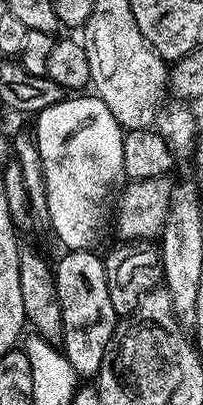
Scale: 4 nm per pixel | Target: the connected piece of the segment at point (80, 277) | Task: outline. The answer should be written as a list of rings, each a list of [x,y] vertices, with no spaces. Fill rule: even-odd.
[[[71,251],[64,254],[63,265],[56,266],[55,276],[57,283],[57,294],[61,302],[69,297],[69,305],[77,305],[77,309],[93,309],[93,313],[99,315],[99,328],[97,328],[98,337],[65,337],[63,352],[65,357],[70,361],[71,367],[74,368],[78,378],[93,377],[101,369],[101,364],[105,361],[107,339],[113,333],[113,328],[119,324],[117,312],[111,305],[111,295],[109,294],[109,273],[107,265],[101,257],[96,261],[93,258],[98,255],[92,252],[90,257],[75,257]],[[77,289],[77,293],[73,293]],[[81,345],[98,345],[101,349],[81,349]]]

